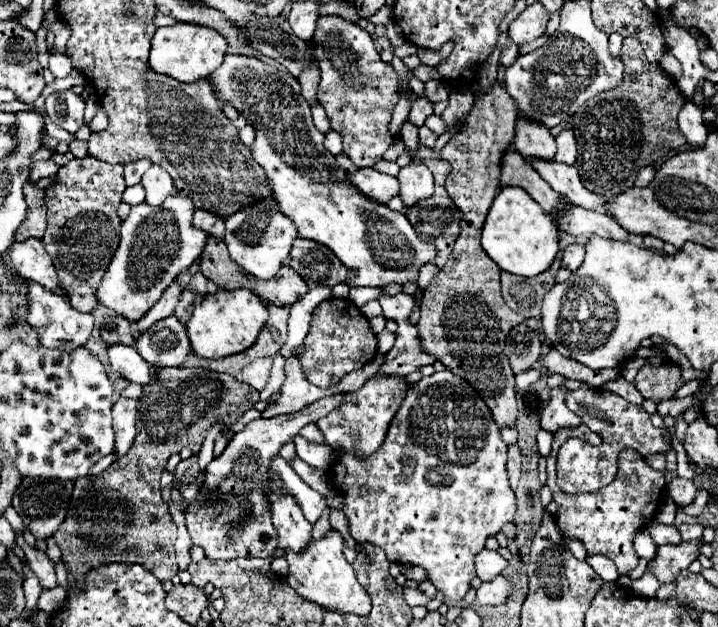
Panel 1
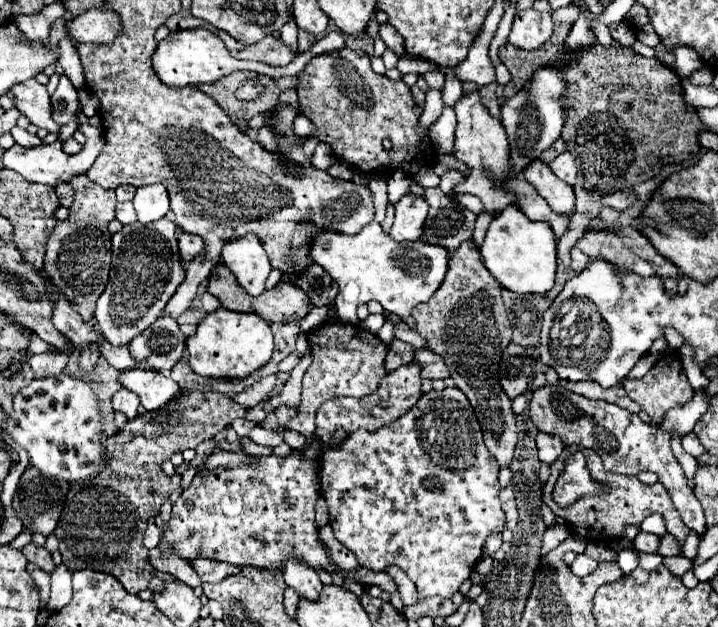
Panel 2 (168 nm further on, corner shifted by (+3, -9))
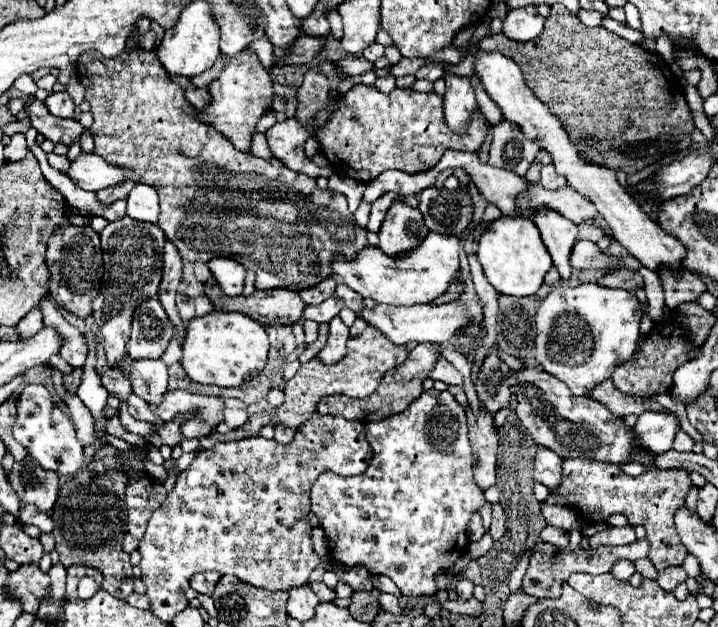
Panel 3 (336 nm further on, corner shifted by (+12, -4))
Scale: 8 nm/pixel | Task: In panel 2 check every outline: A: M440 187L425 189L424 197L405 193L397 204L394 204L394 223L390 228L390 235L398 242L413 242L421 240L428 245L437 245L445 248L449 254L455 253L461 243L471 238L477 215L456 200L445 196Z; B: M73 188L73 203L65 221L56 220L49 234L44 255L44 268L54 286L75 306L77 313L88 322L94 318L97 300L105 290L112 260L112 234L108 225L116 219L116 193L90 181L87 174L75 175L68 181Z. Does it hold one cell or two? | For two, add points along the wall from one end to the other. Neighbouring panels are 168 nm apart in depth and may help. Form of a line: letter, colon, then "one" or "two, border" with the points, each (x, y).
A: two, border (424, 197), (427, 204), (427, 213), (420, 239)
B: one

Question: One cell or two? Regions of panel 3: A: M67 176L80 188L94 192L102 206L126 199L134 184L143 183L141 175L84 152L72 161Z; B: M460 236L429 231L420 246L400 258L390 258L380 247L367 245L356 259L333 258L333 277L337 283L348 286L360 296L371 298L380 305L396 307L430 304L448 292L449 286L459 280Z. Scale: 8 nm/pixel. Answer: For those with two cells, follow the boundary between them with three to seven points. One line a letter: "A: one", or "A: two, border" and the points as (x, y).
A: two, border (134, 183), (128, 180), (115, 186), (103, 187), (94, 192)
B: one

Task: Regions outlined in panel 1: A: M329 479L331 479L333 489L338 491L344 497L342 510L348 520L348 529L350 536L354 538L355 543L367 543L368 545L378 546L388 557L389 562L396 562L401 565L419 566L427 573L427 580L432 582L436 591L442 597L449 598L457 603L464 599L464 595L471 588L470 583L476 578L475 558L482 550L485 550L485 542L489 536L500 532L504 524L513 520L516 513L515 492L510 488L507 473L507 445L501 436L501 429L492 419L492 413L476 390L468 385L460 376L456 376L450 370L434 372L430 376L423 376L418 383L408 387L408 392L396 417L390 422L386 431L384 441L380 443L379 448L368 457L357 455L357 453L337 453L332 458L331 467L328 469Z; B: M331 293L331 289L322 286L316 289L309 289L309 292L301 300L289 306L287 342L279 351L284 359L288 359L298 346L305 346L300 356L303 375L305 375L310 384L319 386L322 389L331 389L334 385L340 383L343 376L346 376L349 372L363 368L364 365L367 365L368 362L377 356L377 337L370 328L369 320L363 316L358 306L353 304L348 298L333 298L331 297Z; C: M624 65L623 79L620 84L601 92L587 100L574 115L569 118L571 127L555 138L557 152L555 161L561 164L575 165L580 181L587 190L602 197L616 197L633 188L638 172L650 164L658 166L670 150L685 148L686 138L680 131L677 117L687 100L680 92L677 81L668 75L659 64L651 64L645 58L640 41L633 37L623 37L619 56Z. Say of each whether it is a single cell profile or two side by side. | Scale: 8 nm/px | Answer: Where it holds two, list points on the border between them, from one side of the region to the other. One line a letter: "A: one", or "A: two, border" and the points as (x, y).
A: one
B: two, border (330, 297), (324, 299), (313, 310), (303, 344)
C: two, border (572, 128), (577, 151), (575, 164)

